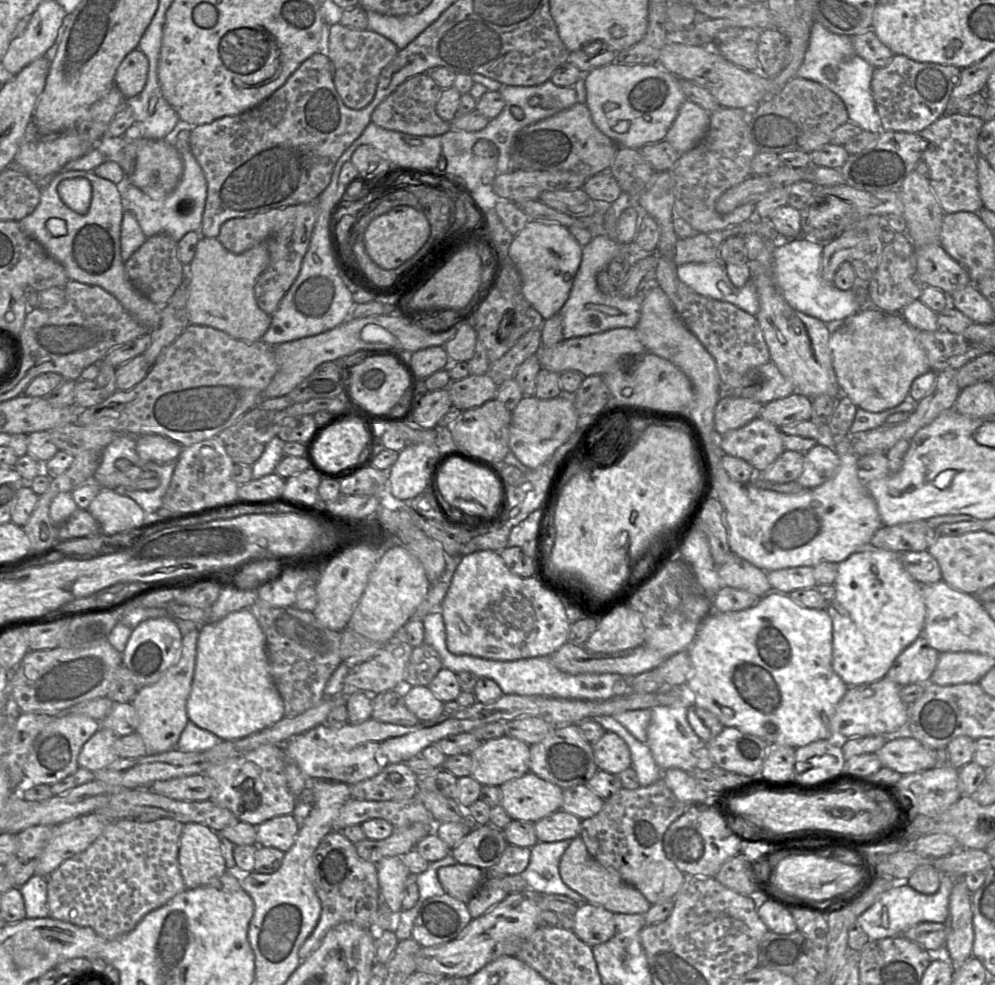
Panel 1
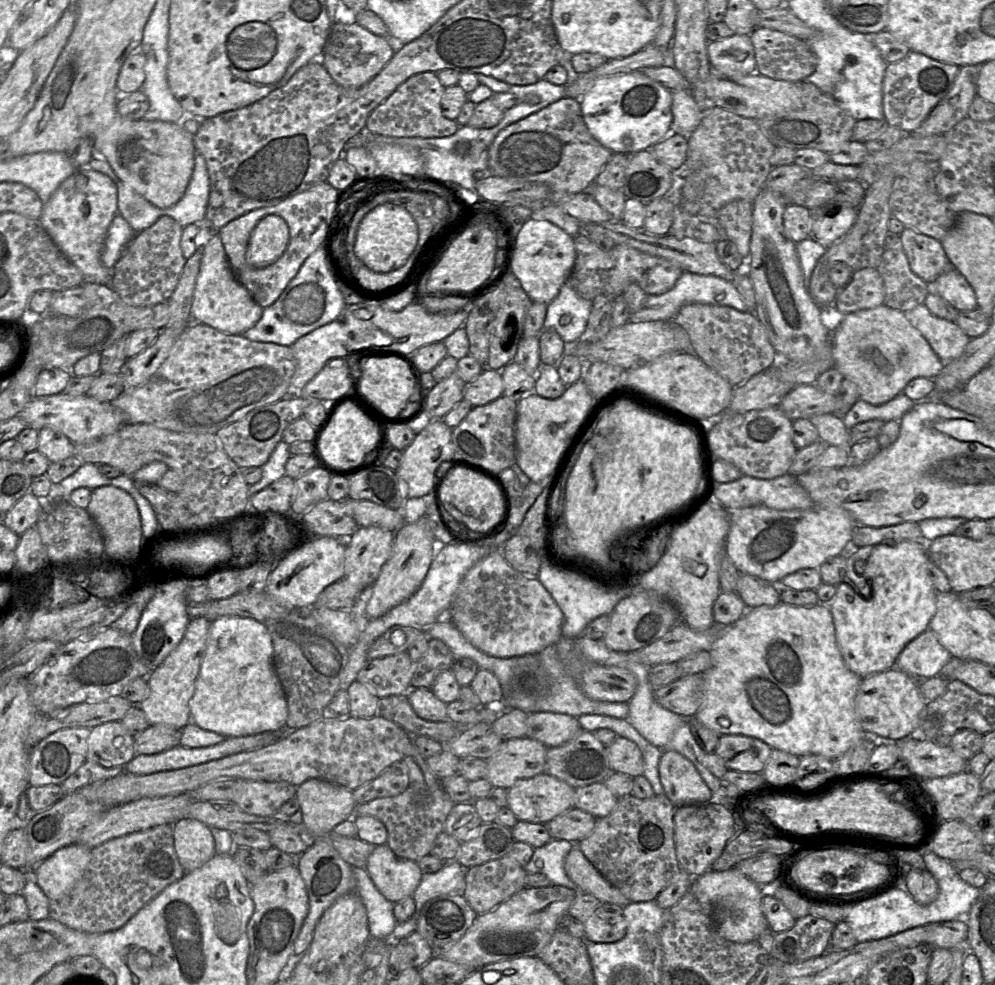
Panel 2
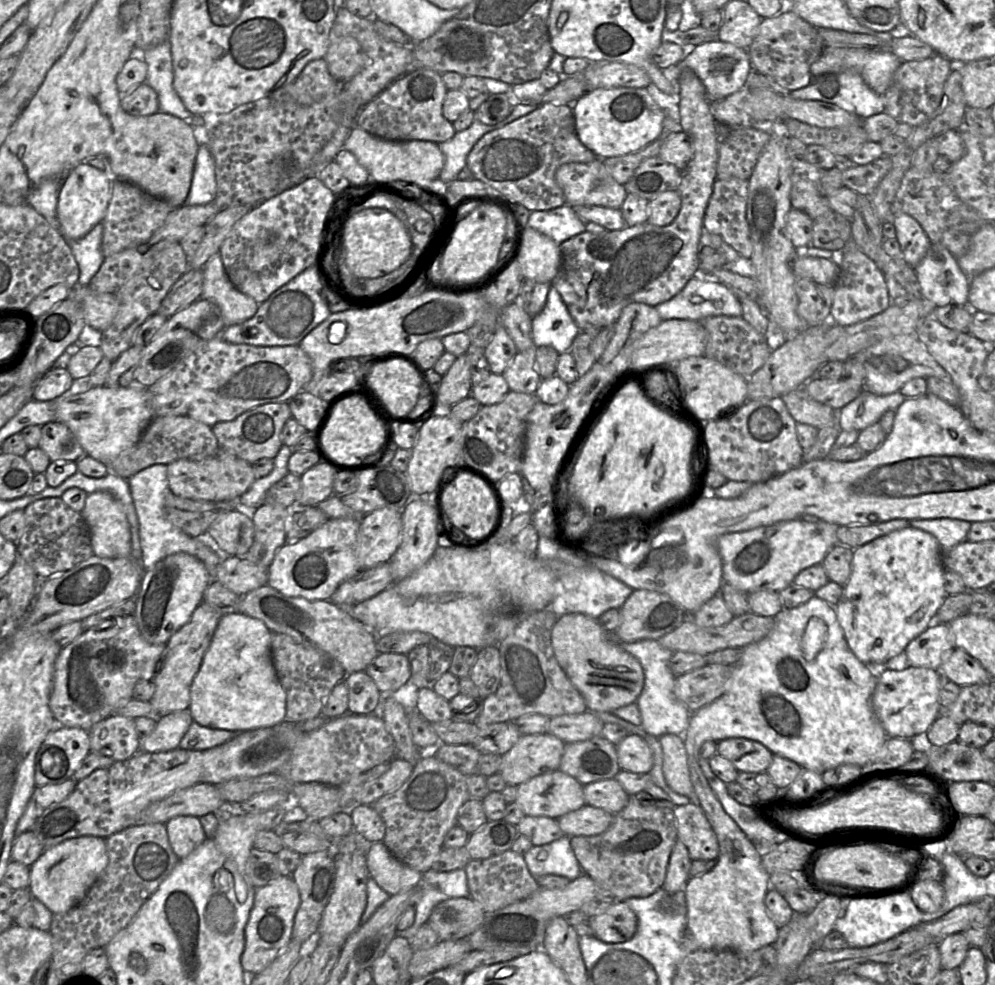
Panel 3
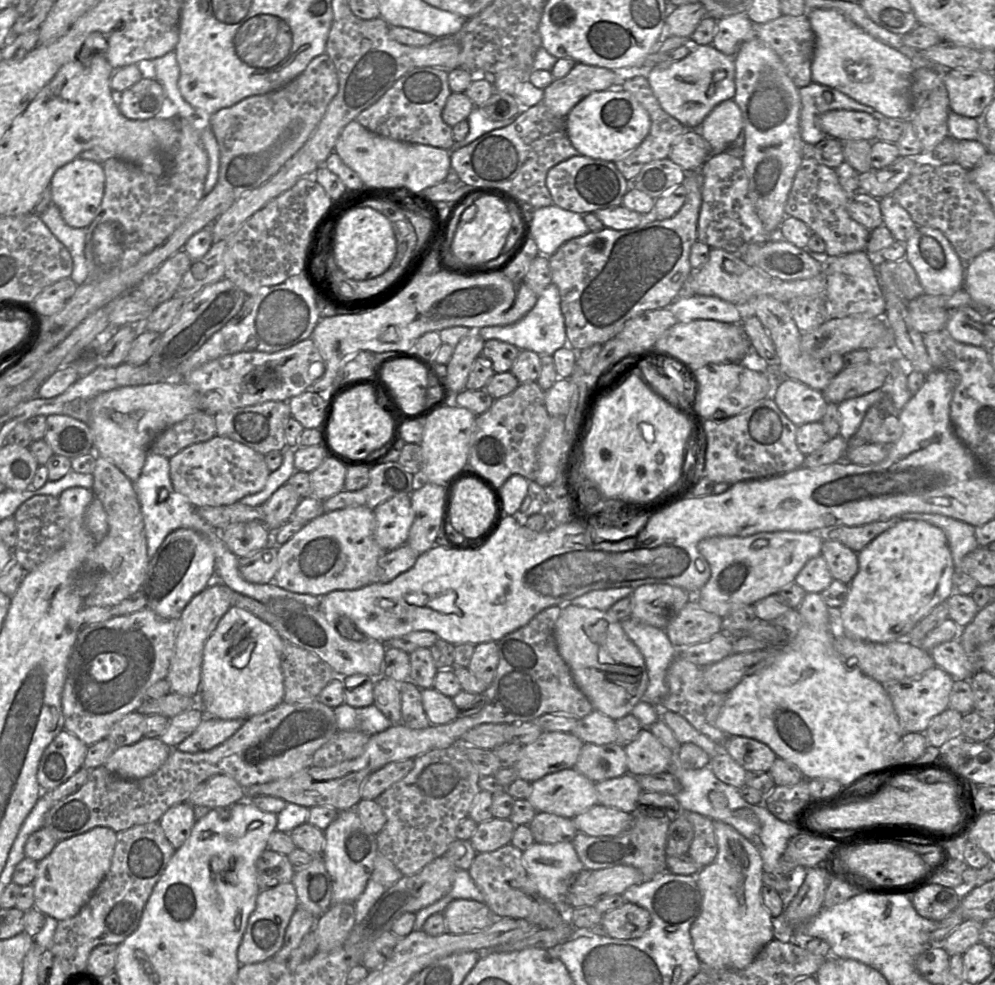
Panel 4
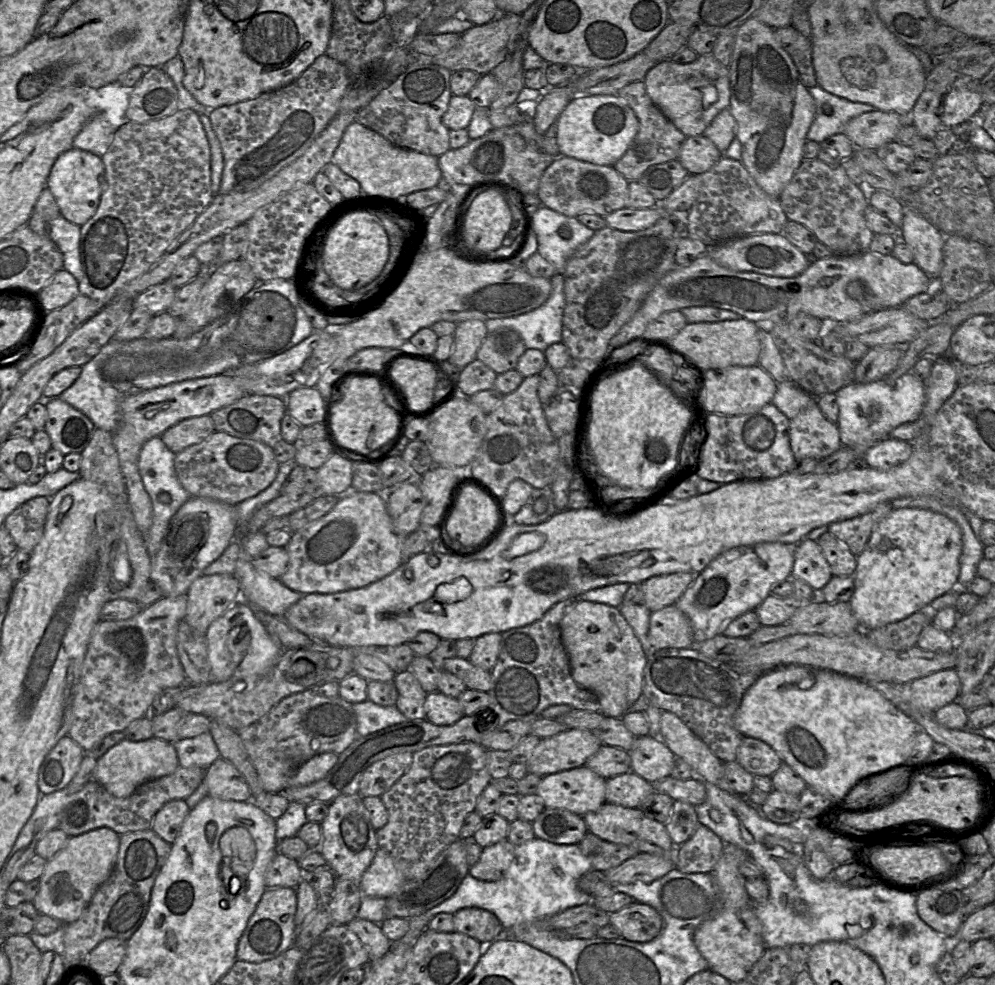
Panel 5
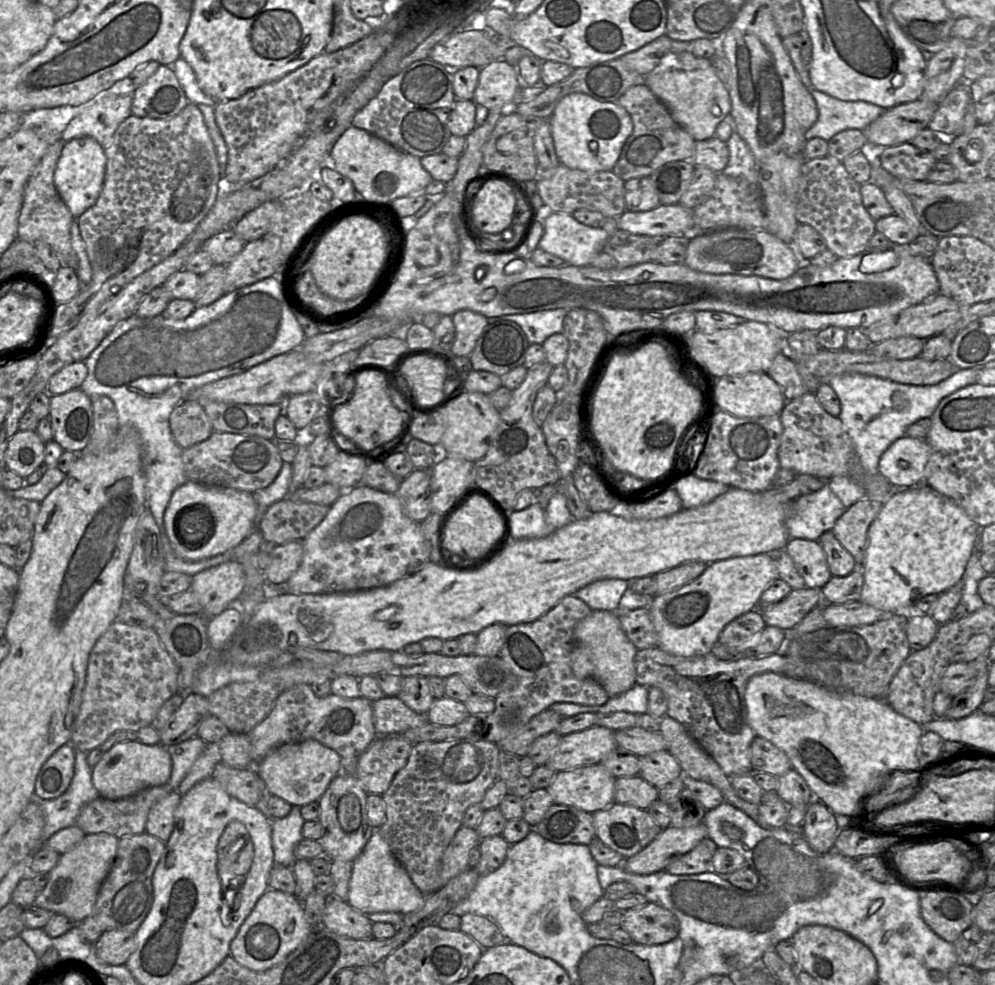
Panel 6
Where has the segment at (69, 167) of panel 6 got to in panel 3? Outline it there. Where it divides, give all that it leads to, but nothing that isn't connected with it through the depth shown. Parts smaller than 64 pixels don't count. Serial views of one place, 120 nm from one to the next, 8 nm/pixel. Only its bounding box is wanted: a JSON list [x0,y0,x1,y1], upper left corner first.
[57,162,113,239]

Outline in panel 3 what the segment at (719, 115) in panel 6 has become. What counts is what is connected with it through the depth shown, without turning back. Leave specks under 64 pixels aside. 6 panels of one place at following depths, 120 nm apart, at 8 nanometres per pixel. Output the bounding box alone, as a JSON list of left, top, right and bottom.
[669,40,753,103]

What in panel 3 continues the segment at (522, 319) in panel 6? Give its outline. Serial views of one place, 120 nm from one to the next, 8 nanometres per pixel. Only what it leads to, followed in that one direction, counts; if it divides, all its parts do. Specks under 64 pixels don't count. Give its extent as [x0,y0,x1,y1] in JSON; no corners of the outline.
[532,286,579,354]

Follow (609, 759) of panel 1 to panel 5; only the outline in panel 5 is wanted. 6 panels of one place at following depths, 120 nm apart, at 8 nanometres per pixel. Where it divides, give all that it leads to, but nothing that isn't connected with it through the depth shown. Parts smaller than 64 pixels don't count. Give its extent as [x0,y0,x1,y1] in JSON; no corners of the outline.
[629,736,676,783]

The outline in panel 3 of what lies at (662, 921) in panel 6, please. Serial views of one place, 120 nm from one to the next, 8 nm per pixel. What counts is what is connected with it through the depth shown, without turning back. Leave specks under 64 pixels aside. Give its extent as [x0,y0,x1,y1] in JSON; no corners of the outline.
[591,902,637,943]

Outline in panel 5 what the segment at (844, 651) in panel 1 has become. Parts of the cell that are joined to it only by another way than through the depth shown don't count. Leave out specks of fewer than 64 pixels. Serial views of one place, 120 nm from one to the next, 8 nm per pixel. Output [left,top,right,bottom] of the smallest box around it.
[849,508,962,630]

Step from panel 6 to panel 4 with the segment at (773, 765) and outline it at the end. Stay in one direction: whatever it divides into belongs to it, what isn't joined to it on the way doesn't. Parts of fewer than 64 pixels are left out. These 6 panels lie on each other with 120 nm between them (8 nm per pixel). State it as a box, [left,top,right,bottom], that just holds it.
[722,736,777,772]

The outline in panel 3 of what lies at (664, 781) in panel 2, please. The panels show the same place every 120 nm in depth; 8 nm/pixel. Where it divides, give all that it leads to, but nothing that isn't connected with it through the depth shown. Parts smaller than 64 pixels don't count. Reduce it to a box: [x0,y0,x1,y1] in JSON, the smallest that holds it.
[658,734,696,801]

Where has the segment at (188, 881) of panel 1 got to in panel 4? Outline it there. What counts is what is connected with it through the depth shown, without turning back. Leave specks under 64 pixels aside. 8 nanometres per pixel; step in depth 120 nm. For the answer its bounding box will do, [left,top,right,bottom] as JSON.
[159,802,196,850]

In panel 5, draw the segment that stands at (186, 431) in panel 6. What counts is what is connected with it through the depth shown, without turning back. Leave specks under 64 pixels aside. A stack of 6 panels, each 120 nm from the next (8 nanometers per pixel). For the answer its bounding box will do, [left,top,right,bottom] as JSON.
[161,415,215,454]

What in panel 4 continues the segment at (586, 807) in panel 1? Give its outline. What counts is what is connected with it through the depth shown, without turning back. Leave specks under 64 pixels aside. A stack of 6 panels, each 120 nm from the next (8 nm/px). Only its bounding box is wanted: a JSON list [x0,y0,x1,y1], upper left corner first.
[595,774,643,813]

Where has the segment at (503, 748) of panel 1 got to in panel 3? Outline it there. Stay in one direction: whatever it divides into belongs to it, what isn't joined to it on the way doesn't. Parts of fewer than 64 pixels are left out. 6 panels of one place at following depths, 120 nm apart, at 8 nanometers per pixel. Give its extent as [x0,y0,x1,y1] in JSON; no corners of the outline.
[499,735,565,785]

